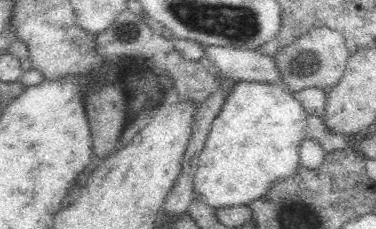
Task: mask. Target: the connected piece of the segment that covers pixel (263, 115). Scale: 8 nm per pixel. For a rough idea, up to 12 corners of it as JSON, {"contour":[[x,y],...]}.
{"contour":[[237,81],[200,150],[193,194],[243,206],[298,171],[307,113]]}

